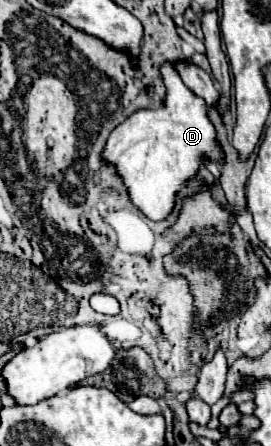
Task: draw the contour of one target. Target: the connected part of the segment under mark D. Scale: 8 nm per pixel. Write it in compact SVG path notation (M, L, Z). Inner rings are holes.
M162 66L162 76L166 78L166 90L168 90L164 110L136 111L110 132L108 142L102 150L102 162L110 164L116 170L122 184L128 188L130 202L152 222L166 220L174 210L180 210L180 200L182 196L188 196L188 186L198 176L198 170L204 164L204 160L224 164L224 150L216 138L216 128L208 118L206 102L202 102L202 98L198 98L196 94L190 94L182 78L174 74L170 66Z

